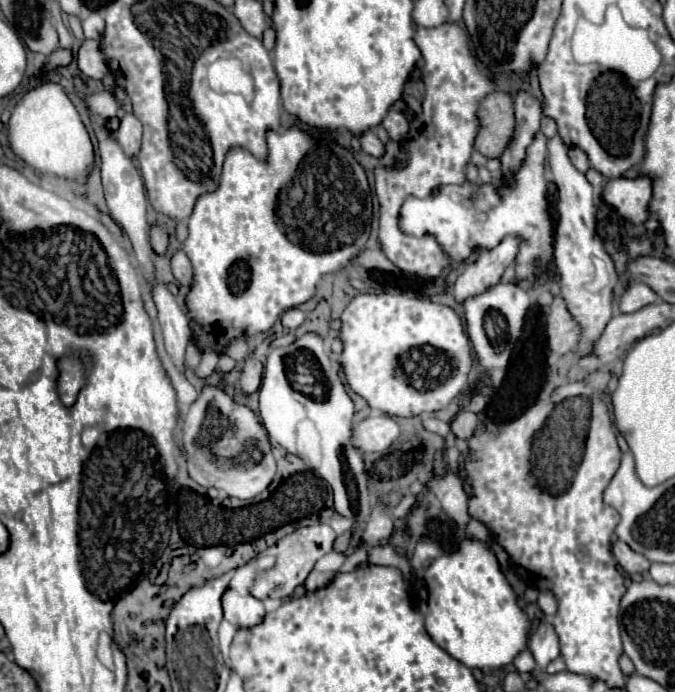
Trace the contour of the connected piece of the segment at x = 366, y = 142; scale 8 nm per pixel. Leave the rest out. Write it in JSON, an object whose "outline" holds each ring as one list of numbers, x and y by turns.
{"outline":[[365,132,363,136,361,136,361,148,367,152,367,154,371,154,371,156,375,156,375,158,383,158,385,156,385,144,375,136,375,132]]}

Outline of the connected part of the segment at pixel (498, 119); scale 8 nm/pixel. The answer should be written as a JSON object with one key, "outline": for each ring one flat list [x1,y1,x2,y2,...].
{"outline":[[505,92,487,94,477,110,479,132,475,136,475,148,487,158,499,158,505,150,515,118,513,118,513,102]]}

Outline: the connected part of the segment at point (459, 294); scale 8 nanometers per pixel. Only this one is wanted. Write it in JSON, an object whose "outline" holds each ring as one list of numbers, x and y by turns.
{"outline":[[505,238,497,248,483,252,477,262,469,264,455,282,455,300,463,304,467,298,475,294,483,294,483,290,489,290,499,282,503,270,513,264,517,256,517,238]]}

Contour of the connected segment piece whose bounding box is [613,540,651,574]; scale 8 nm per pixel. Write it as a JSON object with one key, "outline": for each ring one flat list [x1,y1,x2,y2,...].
{"outline":[[617,540,613,542,613,556,619,562,619,566,627,572,627,574,635,574,635,572,647,572,651,562,647,558,643,558,643,554,633,552,625,542]]}

